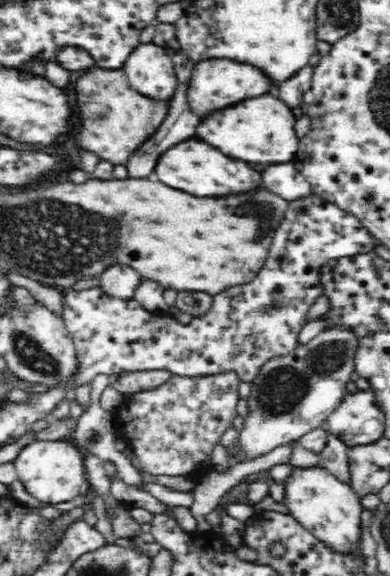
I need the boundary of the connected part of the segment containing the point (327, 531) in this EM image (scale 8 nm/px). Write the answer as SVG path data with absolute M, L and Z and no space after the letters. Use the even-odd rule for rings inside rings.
M293 466L283 478L283 505L300 524L312 534L327 541L337 549L348 549L361 536L359 495L348 484L340 480L327 468L313 466Z

